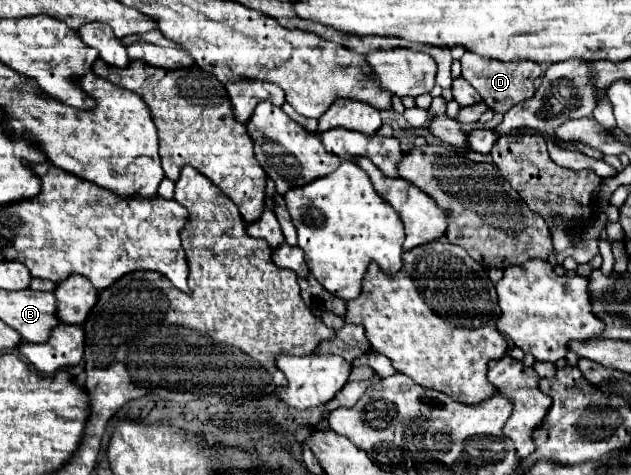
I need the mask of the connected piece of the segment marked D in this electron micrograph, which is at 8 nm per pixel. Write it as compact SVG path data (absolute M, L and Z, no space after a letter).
M466 52L460 62L462 62L462 78L484 98L484 102L488 102L492 110L502 114L508 112L514 104L532 98L534 80L542 74L542 68L534 62L496 62L474 56L472 52Z

